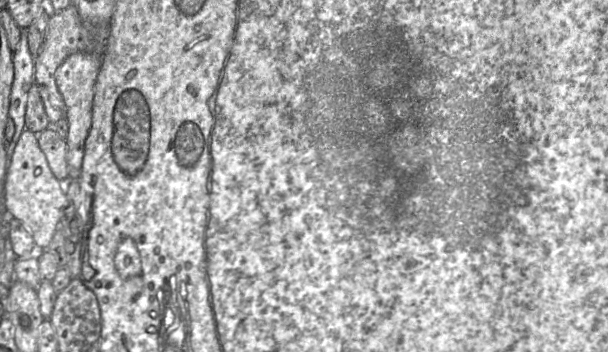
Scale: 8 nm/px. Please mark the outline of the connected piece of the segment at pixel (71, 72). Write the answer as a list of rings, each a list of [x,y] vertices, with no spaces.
[[[77,52],[69,55],[56,70],[56,85],[65,103],[65,117],[69,125],[66,138],[68,179],[80,179],[85,142],[91,128],[95,83],[101,60],[100,53]]]

